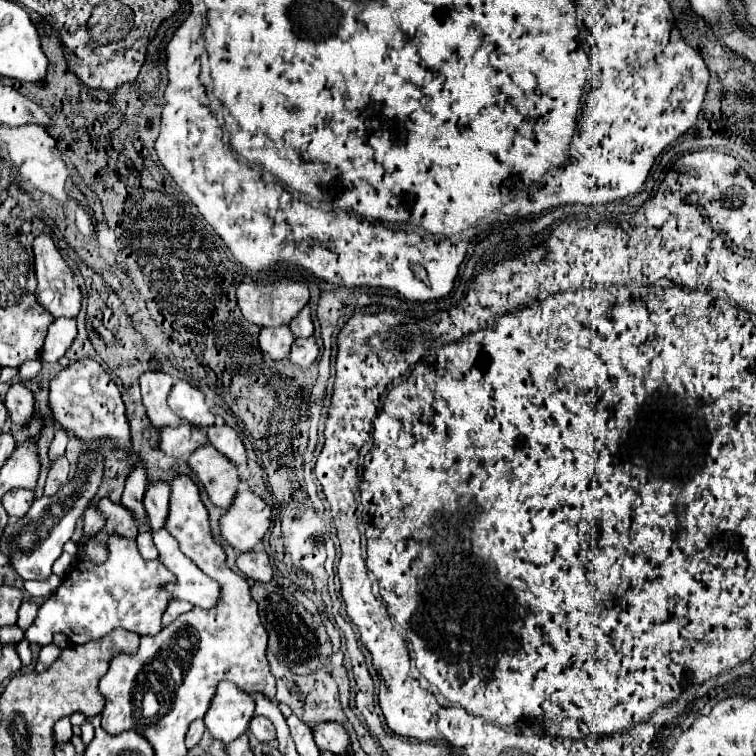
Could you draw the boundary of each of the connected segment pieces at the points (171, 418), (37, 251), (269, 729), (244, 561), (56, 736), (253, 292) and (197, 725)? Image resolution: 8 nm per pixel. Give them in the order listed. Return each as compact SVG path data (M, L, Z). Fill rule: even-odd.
M145 372L139 378L139 384L141 384L143 406L145 406L147 418L155 428L181 424L181 418L175 416L167 406L167 394L173 386L173 378L169 374L165 374L165 372Z
M45 234L37 236L33 242L33 254L35 254L35 276L37 276L37 300L39 304L51 312L55 318L59 316L67 316L67 318L75 318L79 314L81 308L81 290L73 278L73 272L69 270L69 266L65 264L65 260L61 258L59 250L55 248L53 240Z
M253 716L249 730L255 734L255 738L259 742L271 742L275 738L275 728L273 728L271 720L267 720L265 716Z
M251 550L251 552L239 554L237 568L245 578L251 578L257 582L269 582L273 576L269 556L267 556L267 552L261 552L261 550Z
M69 718L59 720L59 722L55 724L55 728L53 728L53 740L55 740L55 744L67 742L71 736L73 736L73 732L71 732L71 722L69 722Z
M281 280L273 286L259 284L239 284L237 304L245 320L265 326L283 326L299 314L299 310L309 302L309 290L305 282Z
M195 720L195 722L191 722L191 726L189 726L189 730L187 730L187 738L185 738L187 748L193 748L193 746L201 740L203 732L205 732L205 724L203 724L203 720Z

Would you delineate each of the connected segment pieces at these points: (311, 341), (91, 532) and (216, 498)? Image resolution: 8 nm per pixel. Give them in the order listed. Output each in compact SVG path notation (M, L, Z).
M301 338L301 340L293 342L289 360L301 368L307 368L317 360L317 356L319 356L319 346L317 346L315 338Z
M87 508L87 512L83 514L83 536L87 536L87 538L95 536L101 526L103 526L103 518L99 516L99 510Z
M211 444L197 448L189 456L187 464L199 476L209 500L217 508L227 508L239 484L235 464L231 464L221 452L215 452Z

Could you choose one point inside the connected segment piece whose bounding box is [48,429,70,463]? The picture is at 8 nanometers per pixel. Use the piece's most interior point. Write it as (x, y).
(57, 448)

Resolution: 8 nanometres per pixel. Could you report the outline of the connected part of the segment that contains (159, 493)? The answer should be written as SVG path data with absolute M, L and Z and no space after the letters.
M157 482L157 484L149 486L145 492L143 504L145 504L145 510L147 510L147 516L149 516L153 530L161 530L163 524L167 522L169 494L171 494L171 488L167 482Z

